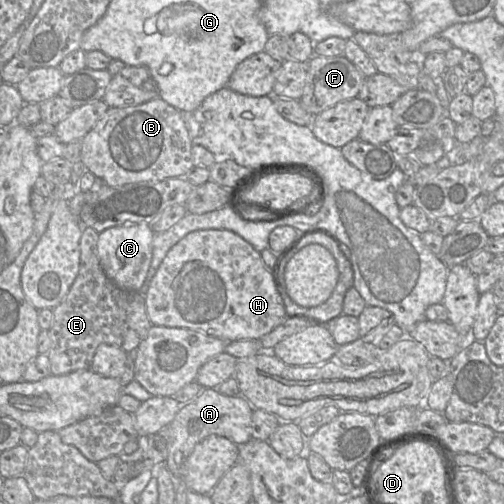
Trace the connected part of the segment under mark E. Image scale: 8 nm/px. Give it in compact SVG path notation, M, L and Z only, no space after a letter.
M83 227L79 272L66 297L52 309L53 322L48 330L51 346L46 354L52 375L90 369L100 344L116 345L126 352L135 350L152 326L143 293L123 290L105 275L97 255L98 237L93 228Z

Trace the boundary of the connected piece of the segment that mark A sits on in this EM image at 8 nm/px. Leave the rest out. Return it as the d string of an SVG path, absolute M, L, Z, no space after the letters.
M204 388L199 395L184 404L169 424L171 446L165 465L174 477L181 476L182 466L198 442L210 435L223 436L237 445L243 445L251 437L251 418L254 409L242 395L227 396L215 388Z

